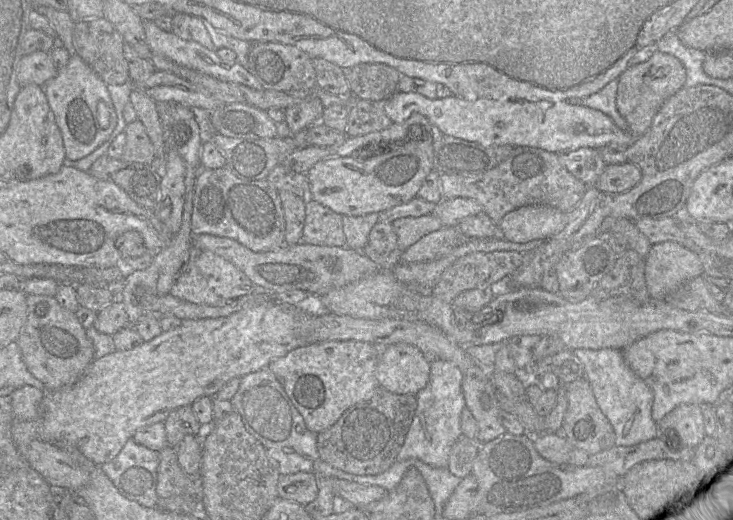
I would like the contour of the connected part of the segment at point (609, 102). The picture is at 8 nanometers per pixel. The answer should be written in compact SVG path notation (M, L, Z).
M618 79L609 82L596 93L583 98L571 98L567 102L601 111L610 117L621 130L628 131L628 124L616 107L617 88Z

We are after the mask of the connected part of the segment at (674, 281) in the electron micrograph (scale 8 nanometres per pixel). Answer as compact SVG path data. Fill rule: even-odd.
M676 242L653 245L645 259L645 281L651 298L665 300L686 282L704 275L703 264L693 251Z

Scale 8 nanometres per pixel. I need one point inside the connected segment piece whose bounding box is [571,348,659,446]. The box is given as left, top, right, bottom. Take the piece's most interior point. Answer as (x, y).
(626, 400)

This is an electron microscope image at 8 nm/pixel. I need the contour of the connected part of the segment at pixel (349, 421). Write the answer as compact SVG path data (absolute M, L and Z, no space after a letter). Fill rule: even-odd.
M378 386L370 398L349 407L335 424L317 434L320 459L351 474L386 471L396 462L416 408L416 394L395 394Z

